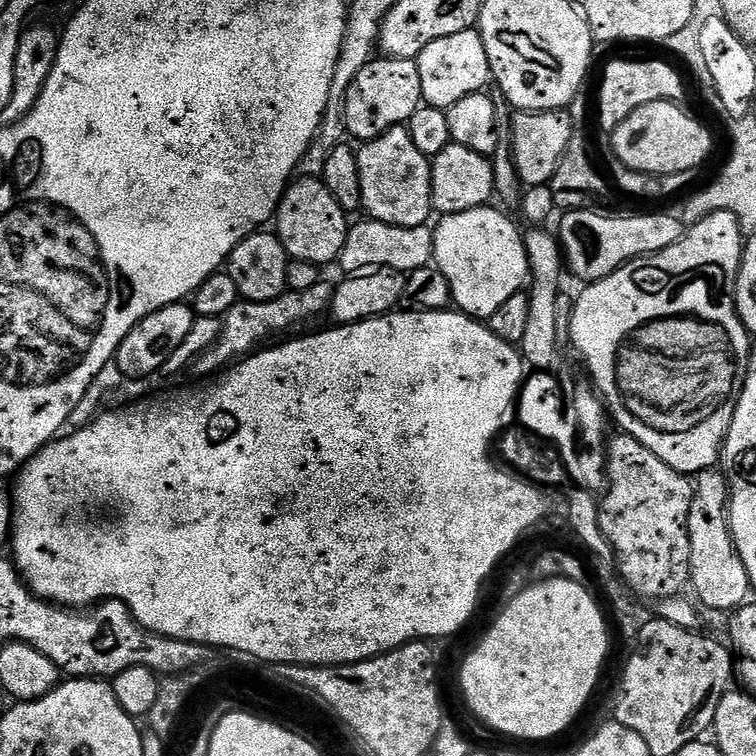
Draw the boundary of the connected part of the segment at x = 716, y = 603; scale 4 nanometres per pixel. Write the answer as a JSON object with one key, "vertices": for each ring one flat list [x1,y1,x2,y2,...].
{"vertices":[[719,467,695,473,688,515,688,537,690,588,696,591,695,599,701,605,704,603,706,607,725,614,731,614,749,603,748,591,753,591,754,585,746,574,746,566,732,540,732,531,728,525,728,480]]}

